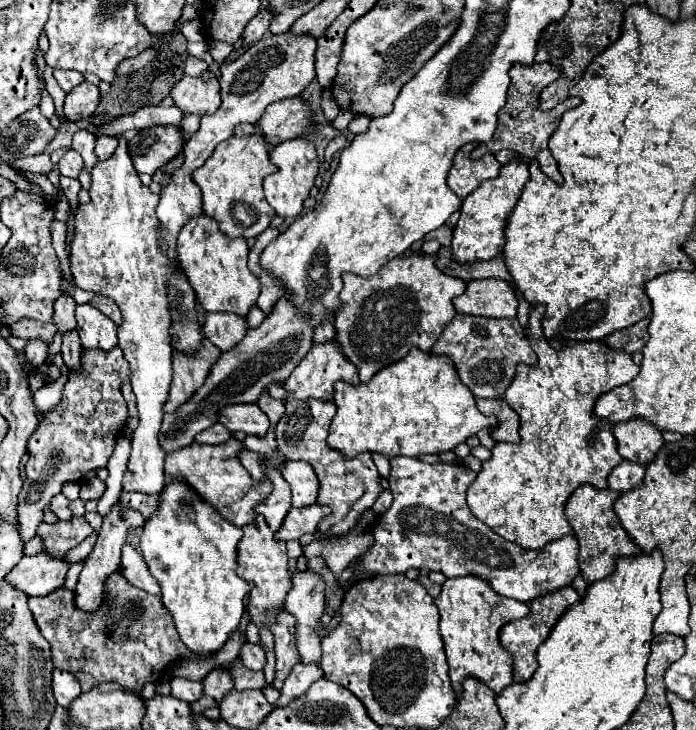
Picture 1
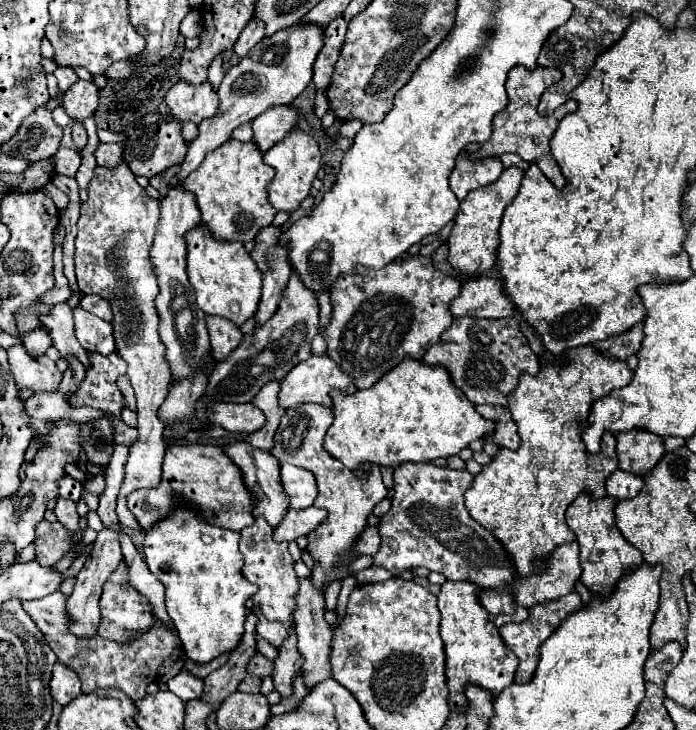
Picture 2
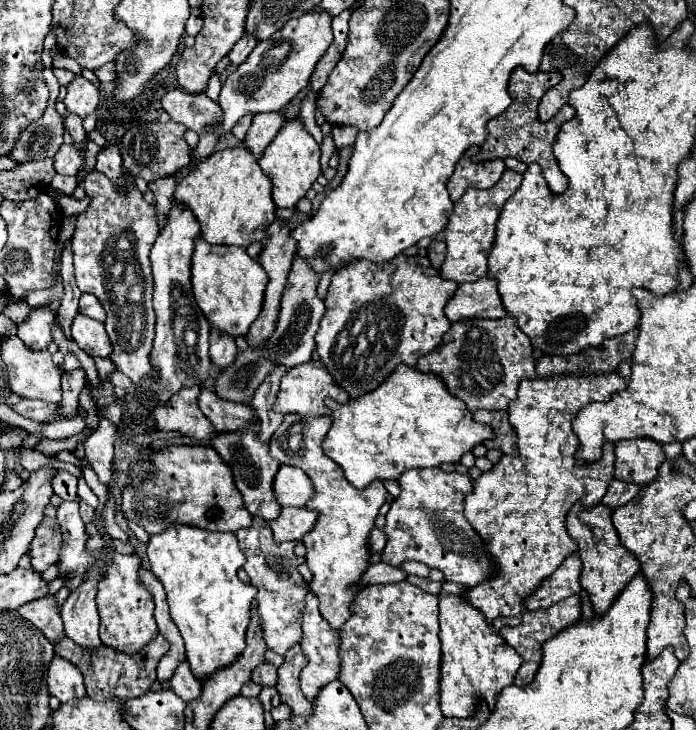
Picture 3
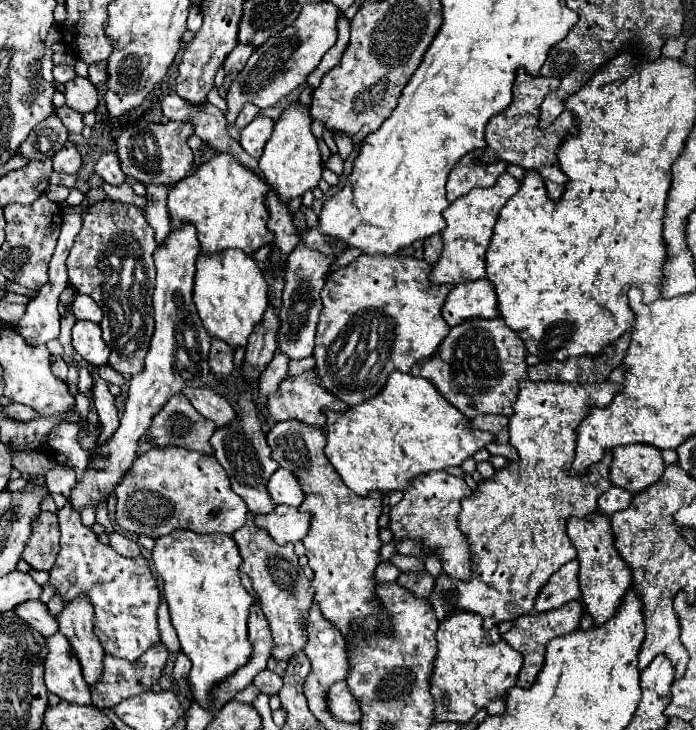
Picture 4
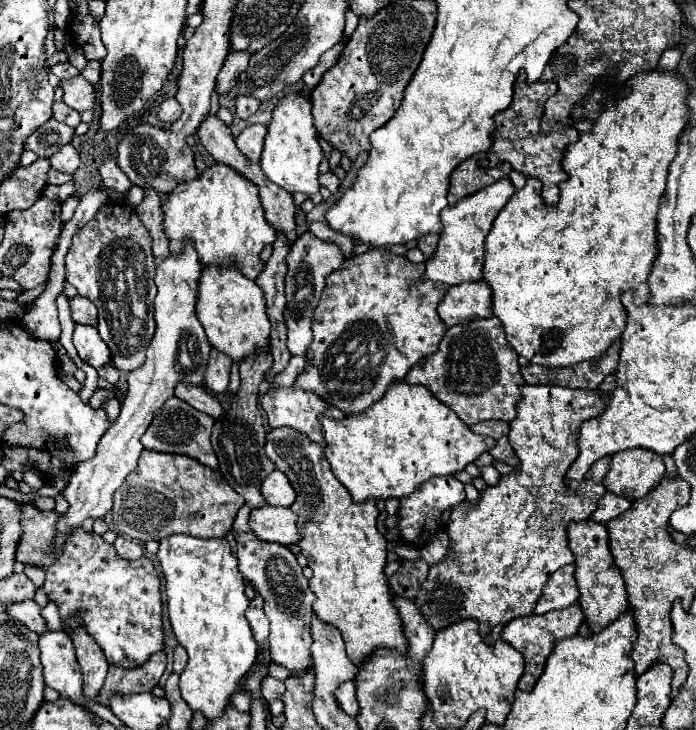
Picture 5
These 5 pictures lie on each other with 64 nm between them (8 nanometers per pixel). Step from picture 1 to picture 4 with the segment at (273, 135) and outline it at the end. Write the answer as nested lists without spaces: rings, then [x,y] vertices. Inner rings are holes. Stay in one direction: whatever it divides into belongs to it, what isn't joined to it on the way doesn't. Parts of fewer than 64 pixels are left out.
[[[260,116],[260,118],[254,118],[246,128],[244,132],[240,132],[240,146],[254,158],[260,158],[262,150],[264,150],[264,144],[268,140],[268,136],[272,134],[272,128],[274,128],[274,120],[266,118],[266,116]]]

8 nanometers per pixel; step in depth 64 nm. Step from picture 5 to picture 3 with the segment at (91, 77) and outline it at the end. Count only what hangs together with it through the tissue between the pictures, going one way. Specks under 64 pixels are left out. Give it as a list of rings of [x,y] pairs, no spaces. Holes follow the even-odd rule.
[[[108,62],[108,64],[104,64],[102,68],[96,68],[94,74],[96,74],[96,78],[98,78],[100,82],[114,82],[114,80],[116,80],[114,62]]]

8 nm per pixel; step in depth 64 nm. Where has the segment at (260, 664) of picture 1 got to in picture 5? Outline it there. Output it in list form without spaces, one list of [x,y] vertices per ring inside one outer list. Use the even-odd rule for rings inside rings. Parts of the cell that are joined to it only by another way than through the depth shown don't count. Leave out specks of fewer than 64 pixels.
[[[268,676],[268,680],[264,680],[264,684],[262,684],[262,692],[264,692],[266,700],[276,700],[276,698],[284,696],[286,688],[284,688],[284,682]]]

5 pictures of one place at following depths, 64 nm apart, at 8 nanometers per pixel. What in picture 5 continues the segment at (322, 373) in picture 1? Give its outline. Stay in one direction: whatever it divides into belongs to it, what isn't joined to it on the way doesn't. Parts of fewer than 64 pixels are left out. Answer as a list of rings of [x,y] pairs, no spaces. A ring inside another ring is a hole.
[[[298,388],[268,390],[262,396],[260,406],[268,416],[270,428],[292,428],[312,442],[324,442],[318,416],[330,416],[334,420],[344,418],[340,410],[328,408],[328,404],[318,396],[312,396],[312,392],[300,392]]]

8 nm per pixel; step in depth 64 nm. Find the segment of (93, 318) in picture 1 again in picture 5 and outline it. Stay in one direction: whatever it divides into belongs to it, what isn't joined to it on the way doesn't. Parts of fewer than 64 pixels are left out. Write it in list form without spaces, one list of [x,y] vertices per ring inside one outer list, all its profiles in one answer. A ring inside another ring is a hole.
[[[78,324],[74,330],[74,346],[76,346],[82,362],[86,362],[94,368],[100,368],[110,362],[110,350],[100,340],[94,326],[80,326]]]

